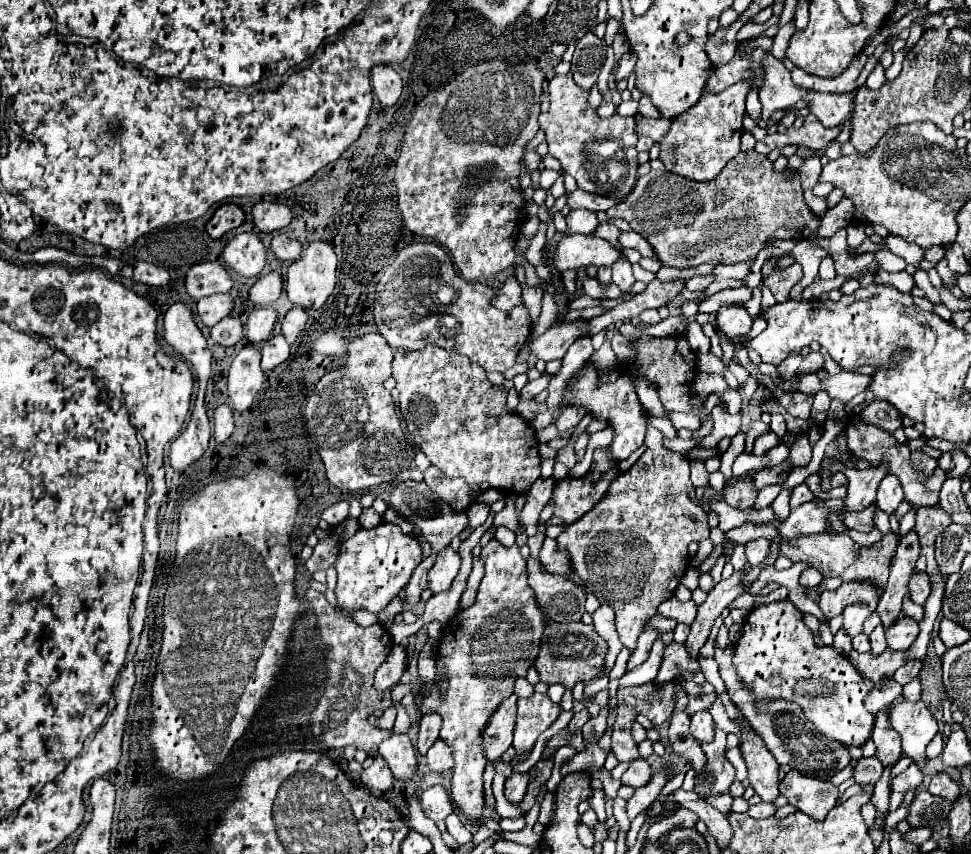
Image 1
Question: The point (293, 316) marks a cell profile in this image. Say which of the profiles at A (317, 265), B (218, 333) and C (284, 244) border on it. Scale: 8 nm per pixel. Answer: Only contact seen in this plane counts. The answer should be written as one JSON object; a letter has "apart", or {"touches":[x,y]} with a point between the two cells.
{"A":{"touches":[300,306]},"B":"apart","C":"apart"}

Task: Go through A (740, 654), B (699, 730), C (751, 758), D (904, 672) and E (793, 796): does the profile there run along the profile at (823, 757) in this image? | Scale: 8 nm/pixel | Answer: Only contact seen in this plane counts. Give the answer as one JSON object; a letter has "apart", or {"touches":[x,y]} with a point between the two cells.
{"A":{"touches":[784,700]},"B":"apart","C":{"touches":[760,736]},"D":"apart","E":{"touches":[808,775]}}

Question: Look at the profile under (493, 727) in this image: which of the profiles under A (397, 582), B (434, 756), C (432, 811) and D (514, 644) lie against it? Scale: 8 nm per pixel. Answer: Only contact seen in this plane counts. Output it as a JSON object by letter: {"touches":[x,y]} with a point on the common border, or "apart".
{"A":"apart","B":"apart","C":"apart","D":{"touches":[483,728]}}

